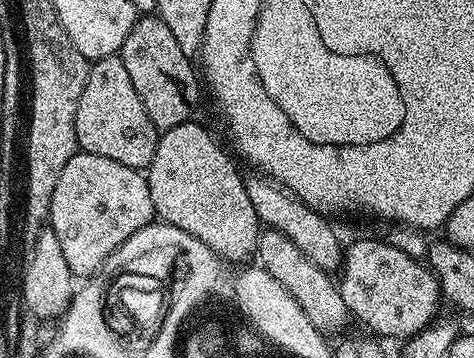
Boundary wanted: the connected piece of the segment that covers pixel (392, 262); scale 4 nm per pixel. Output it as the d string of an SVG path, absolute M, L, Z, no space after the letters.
M360 239L357 243L347 244L344 261L338 272L338 286L342 301L346 301L346 309L355 322L357 319L358 322L365 323L373 336L385 335L388 339L400 339L399 341L411 339L433 322L438 315L436 310L442 304L440 280L436 278L436 272L431 271L421 260L402 253L402 249L394 249L394 245L381 240L379 243L376 239Z

